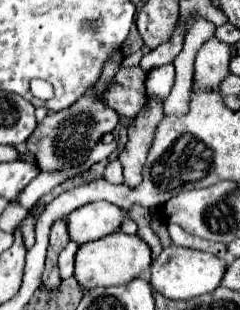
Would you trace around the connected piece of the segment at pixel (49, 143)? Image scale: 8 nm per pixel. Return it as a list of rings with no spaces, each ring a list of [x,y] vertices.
[[[122,48],[116,50],[108,58],[108,64],[104,64],[104,74],[100,74],[98,84],[94,84],[92,90],[84,92],[84,96],[80,96],[80,100],[76,100],[76,104],[72,104],[72,108],[64,108],[64,110],[48,114],[38,124],[34,134],[26,140],[26,148],[34,154],[40,172],[60,172],[60,170],[66,170],[66,168],[80,166],[88,158],[90,150],[100,142],[100,138],[106,132],[112,132],[118,126],[120,116],[118,116],[116,110],[112,110],[102,100],[102,92],[104,92],[104,88],[108,88],[112,84],[118,68],[122,66],[124,56],[126,54],[124,54]]]

